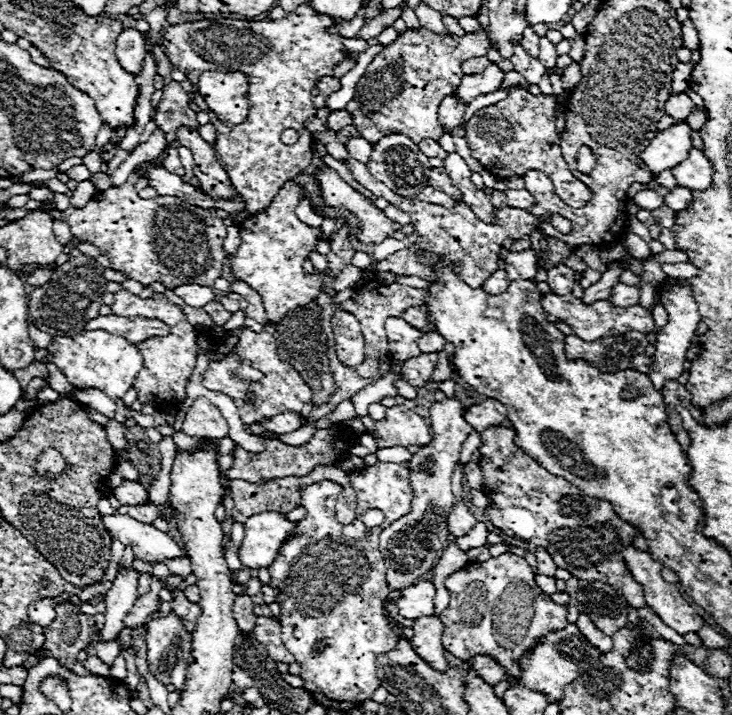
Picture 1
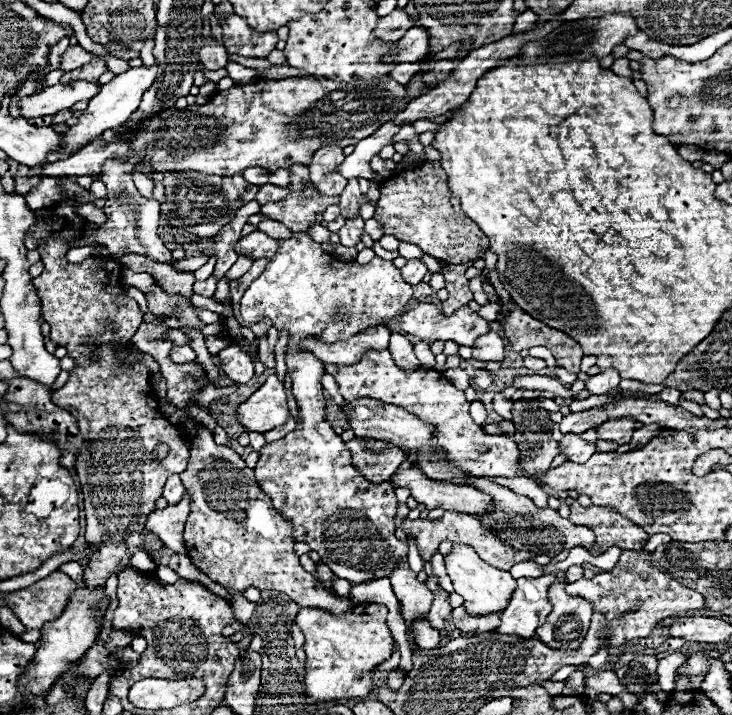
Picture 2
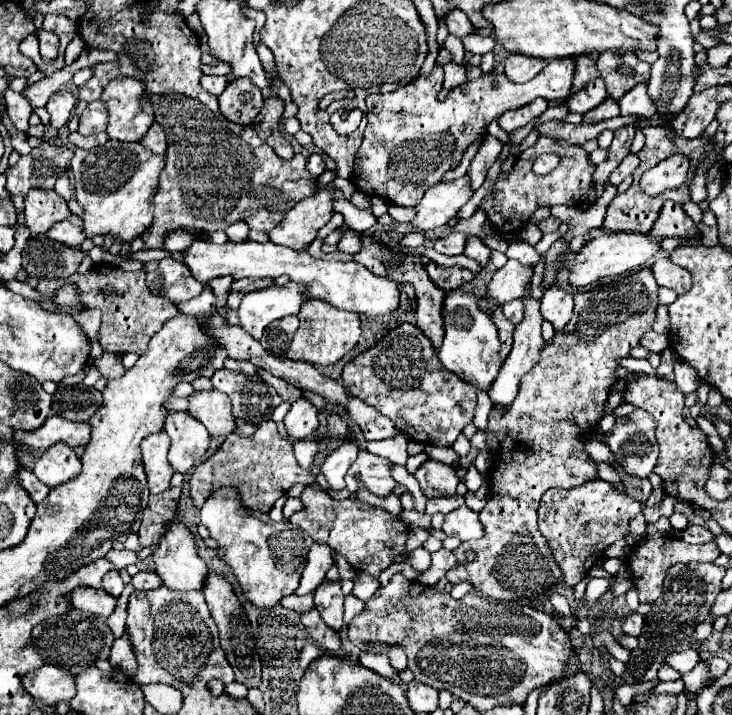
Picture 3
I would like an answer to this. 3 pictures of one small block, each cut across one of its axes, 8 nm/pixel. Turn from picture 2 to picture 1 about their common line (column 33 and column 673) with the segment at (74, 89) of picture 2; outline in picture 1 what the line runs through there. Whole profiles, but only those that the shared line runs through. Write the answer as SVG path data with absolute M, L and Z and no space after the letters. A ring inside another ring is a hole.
M672 94L666 100L666 114L680 122L684 122L692 114L694 108L696 108L696 104L686 94Z

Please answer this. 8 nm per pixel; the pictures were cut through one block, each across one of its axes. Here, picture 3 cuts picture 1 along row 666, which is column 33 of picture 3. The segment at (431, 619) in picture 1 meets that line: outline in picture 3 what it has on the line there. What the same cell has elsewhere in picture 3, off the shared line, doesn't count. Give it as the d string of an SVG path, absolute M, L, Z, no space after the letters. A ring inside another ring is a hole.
M50 416L44 426L40 426L34 432L16 432L16 440L24 442L26 446L32 446L34 450L50 448L56 442L64 442L72 448L86 446L90 442L90 426L82 422L72 422L60 416Z

